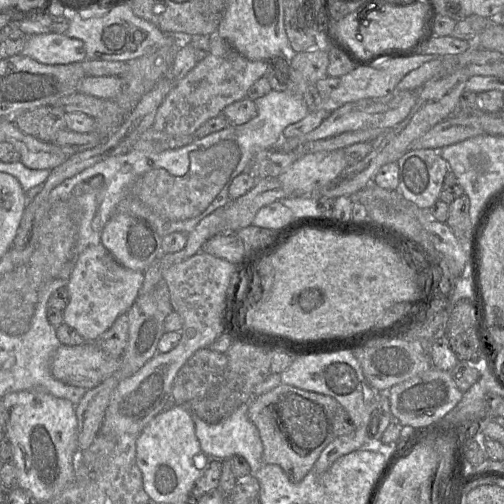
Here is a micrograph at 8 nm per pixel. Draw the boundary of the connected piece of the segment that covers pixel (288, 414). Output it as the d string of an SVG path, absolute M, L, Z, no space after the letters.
M286 384L253 397L247 412L263 444L263 463L280 466L292 483L303 480L313 470L321 452L336 438L333 418L338 407L339 403L330 396Z

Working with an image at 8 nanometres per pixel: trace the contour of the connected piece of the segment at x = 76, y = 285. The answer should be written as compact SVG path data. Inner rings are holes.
M102 243L85 248L79 255L70 275L70 300L62 311L64 323L87 341L96 341L115 320L127 313L144 282L144 272L121 265Z

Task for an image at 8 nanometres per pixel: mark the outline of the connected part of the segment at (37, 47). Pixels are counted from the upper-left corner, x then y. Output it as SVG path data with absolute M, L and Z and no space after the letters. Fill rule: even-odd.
M56 32L30 36L21 54L48 65L83 62L87 59L82 40Z

